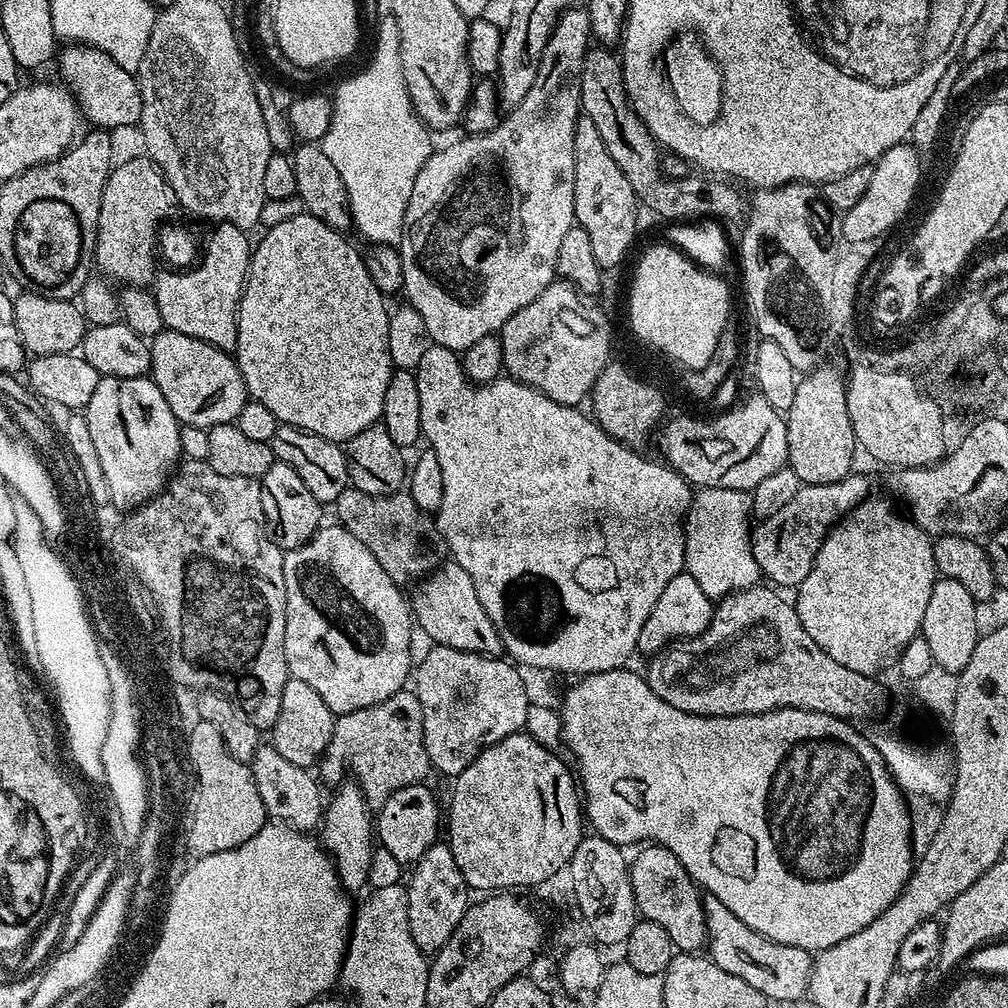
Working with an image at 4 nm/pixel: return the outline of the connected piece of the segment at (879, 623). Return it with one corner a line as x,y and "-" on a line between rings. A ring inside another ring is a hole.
869,498
858,505
854,511
848,512
842,517
831,530
828,531
828,537
822,542
822,546
818,550
818,554
814,558
814,566
810,570
810,574
806,574
806,578
800,583
800,587
795,589
794,603
796,613
802,622
802,626
806,630
806,634
810,634
810,638
814,638
814,642
818,642
818,646
822,646
822,650
826,654
830,654
830,658
834,658
834,662
838,662
842,666
846,666
855,672
863,672
865,674
880,674
883,668
888,668
899,661
902,650
906,646
906,642
910,642
910,638
921,635
920,627
922,626
922,618
926,618
926,606
930,602
930,590
934,590
938,579
936,571
936,563
934,562
934,550
932,549
933,537
918,527
907,515
896,513
896,508
888,500
875,500

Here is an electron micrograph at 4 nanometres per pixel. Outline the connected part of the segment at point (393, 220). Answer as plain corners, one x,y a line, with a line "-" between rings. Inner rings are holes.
386,14
379,22
372,61
361,72
354,73
349,80
342,81
336,88
336,96
331,97
332,121
324,135
322,147
327,158
334,162
335,169
342,174
355,231
360,231
369,240
369,245
396,246
402,238
406,202
410,202
414,178
418,178
418,170
422,170
422,166
432,155
434,143
428,137
430,132
424,121
417,117
405,84
401,68
401,35
396,17
-
379,208
384,208
384,220
372,220
372,212

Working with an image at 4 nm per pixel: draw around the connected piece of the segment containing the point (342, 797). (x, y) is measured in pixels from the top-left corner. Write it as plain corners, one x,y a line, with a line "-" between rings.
344,782
335,789
336,792
327,801
322,817
322,843
329,856
332,857
332,863
336,865
336,873
341,884
349,893
355,894
360,887
368,880
368,875
372,872
372,844
374,848
374,816
370,811
368,804
364,800
364,795
360,785
355,782

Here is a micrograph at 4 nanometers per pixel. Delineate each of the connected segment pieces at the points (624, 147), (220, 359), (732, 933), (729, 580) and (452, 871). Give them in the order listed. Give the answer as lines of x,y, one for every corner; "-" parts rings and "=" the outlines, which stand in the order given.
592,46
589,47
588,53
586,54
586,58
584,59
584,65
582,66
582,78
580,79
580,106
583,112
583,115
588,116
590,118
590,122
594,122
594,126
598,130
598,134
602,134
602,142
606,142
606,150
610,150
610,158
614,158
614,162
616,165
622,169
622,174
626,174
626,179
630,181
630,186
634,186
634,194
636,195
637,201
641,205
644,204
649,208
652,212
657,212
658,215
661,216
662,219
666,220
665,222
692,222
697,218
715,218
717,221
725,222
724,220
736,220
745,215
746,212
746,200
739,196
738,193
735,192
734,189
731,188
728,183
720,178
712,178
716,180
707,180
704,176
697,176
697,174
691,174
686,177
678,178
677,180
672,180
670,177
664,176
662,170
660,169
660,159
662,157
662,148
658,143
655,136
652,135
651,130
649,130
644,124
642,118
635,112
632,108
632,104
628,98
627,88
624,85
623,78
623,66
621,61
617,58
617,55
613,51
610,51
607,47
603,46
=
165,330
151,337
152,371
150,379
162,390
162,398
174,410
181,425
213,428
231,424
242,414
242,406
248,403
248,387
238,370
235,359
210,342
190,338
190,334
178,334
=
705,895
704,921
708,938
706,952
713,962
722,966
729,974
742,978
742,982
750,982
754,990
758,990
769,1001
800,1000
808,996
808,983
812,977
813,953
798,946
786,946
782,942
774,942
758,930
750,930
742,918
734,918
718,898
=
701,488
692,497
688,508
688,519
684,522
684,571
702,586
702,591
713,601
719,601
732,592
743,588
755,588
761,583
760,567
752,553
750,539
750,517
752,498
748,492
729,488
=
444,842
432,844
430,850
426,850
426,854
422,854
422,858
416,861
411,872
412,877
406,880
406,887
408,890
408,913
410,914
410,936
414,938
414,942
418,942
418,946
425,954
435,954
443,944
450,942
450,934
454,934
454,930
458,930
458,922
462,922
462,914
466,914
466,910
470,903
470,897
468,897
468,895
470,895
470,889
468,883
462,878
462,870
458,870
458,862
454,862
454,854
448,849
447,843

